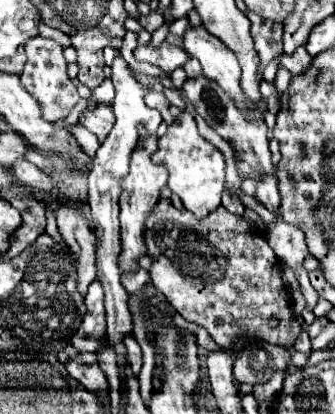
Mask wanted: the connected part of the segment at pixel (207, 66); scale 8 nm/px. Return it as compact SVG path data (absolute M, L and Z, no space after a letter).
M189 27L185 33L183 49L191 57L199 59L203 67L203 75L207 79L215 79L219 87L233 99L233 103L241 107L241 111L251 111L249 109L251 105L261 115L267 113L265 99L261 103L249 103L245 91L241 91L241 69L239 69L237 57L217 37L207 33L203 27L197 27L197 29Z

